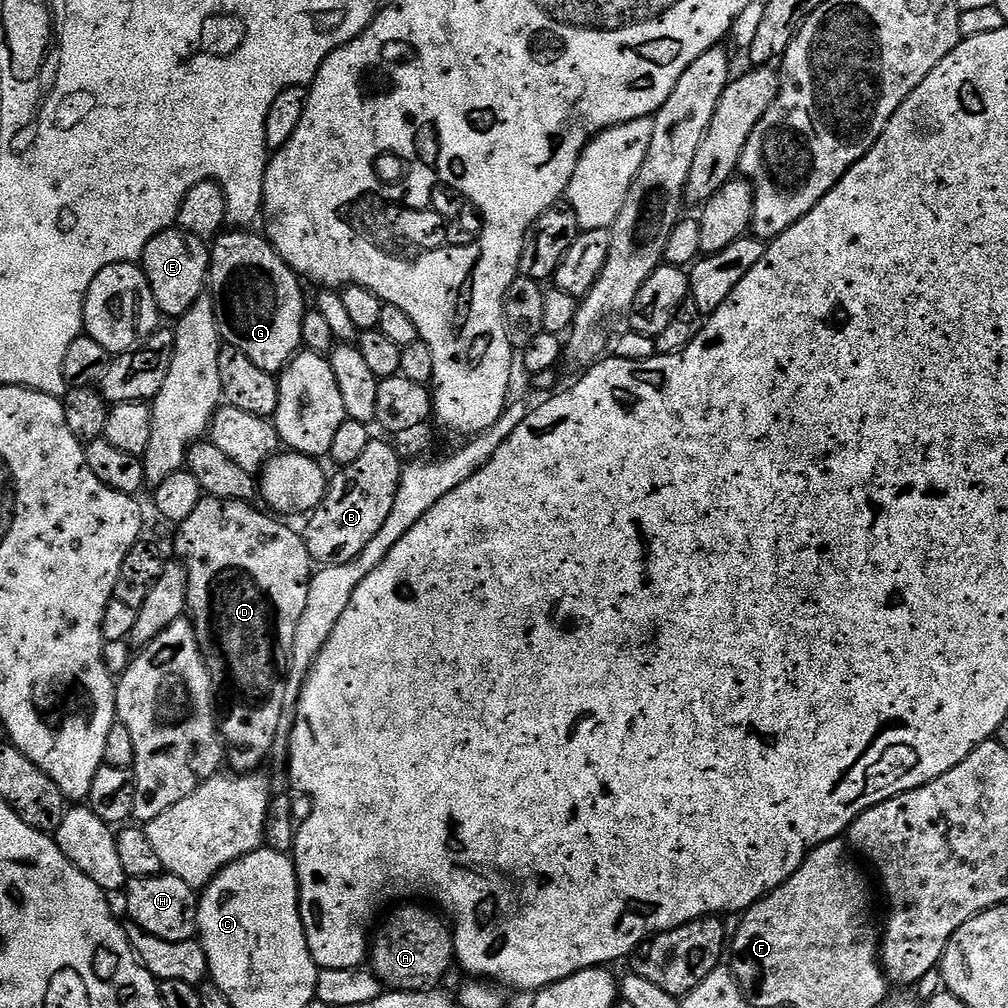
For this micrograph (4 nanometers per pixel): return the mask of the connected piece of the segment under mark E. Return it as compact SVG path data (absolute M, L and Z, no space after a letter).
M173 226L162 234L150 238L142 257L142 267L144 276L152 287L156 309L160 311L161 317L168 318L168 316L172 316L171 318L179 318L182 314L186 314L186 310L190 310L190 306L194 306L194 302L200 296L205 295L208 269L210 267L210 248L205 241L200 240L194 234L185 232L179 226Z

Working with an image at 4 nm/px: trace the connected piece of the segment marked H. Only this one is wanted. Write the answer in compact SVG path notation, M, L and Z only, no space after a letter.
M167 874L151 876L150 878L129 879L123 889L124 904L128 907L128 920L150 934L154 938L162 938L162 942L181 944L193 939L198 929L198 903L197 889L186 886L182 878L174 878Z

